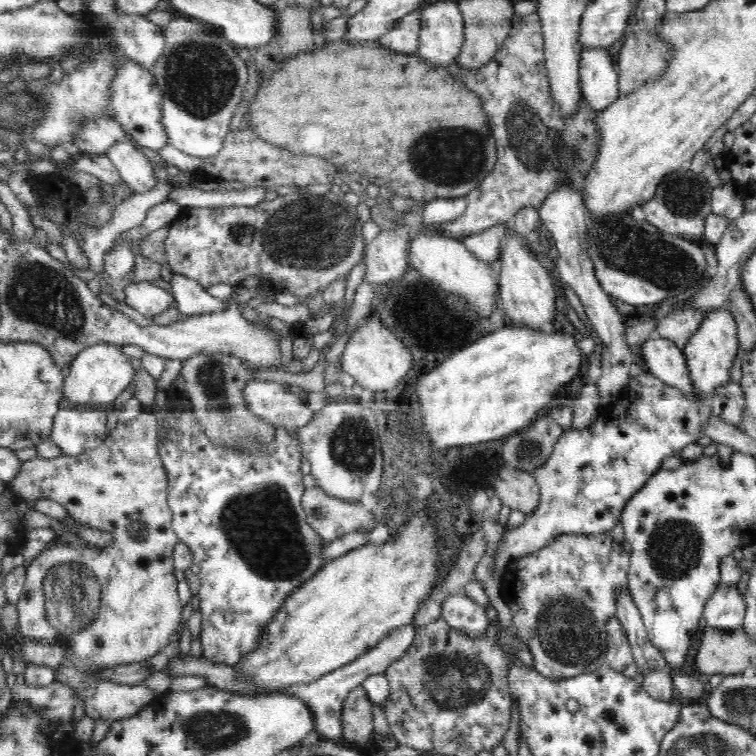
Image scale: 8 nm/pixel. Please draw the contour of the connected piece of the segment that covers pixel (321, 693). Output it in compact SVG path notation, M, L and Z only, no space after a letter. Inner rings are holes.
M412 620L412 622L406 624L406 626L392 630L392 632L390 632L386 638L380 640L374 648L358 656L358 658L351 663L334 669L332 672L323 674L318 680L315 680L311 684L294 684L294 686L290 688L284 688L281 695L299 698L305 706L309 708L313 716L316 731L322 736L336 741L338 744L348 745L346 740L343 740L342 734L342 708L346 696L348 696L356 686L362 685L368 676L372 676L373 674L385 674L386 668L388 668L394 660L398 660L398 658L412 646L413 640L415 639L415 632L416 626Z

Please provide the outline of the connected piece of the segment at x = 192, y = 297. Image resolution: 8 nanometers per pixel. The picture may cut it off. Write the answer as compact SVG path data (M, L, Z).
M173 273L169 282L180 314L210 314L226 309L226 302L210 295L194 279Z

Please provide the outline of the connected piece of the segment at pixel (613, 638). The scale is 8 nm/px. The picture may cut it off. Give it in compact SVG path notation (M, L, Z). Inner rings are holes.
M616 616L607 620L605 629L607 634L606 664L622 672L628 665L634 663L626 632Z

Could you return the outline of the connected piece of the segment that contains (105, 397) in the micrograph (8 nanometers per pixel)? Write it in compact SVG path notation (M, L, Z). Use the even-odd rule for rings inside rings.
M100 342L84 348L76 355L65 375L62 391L74 409L80 409L81 405L105 409L107 404L114 402L132 384L135 370L121 348L122 346Z

